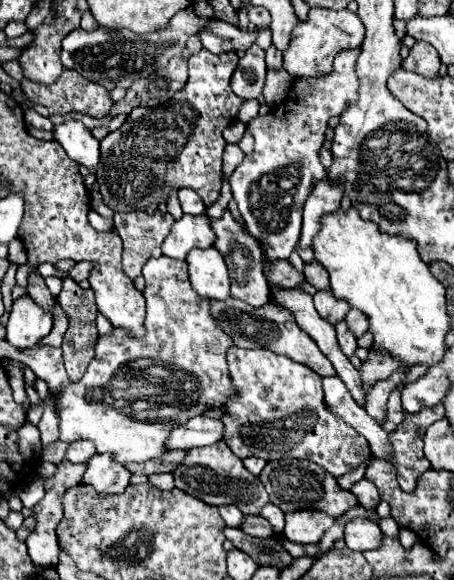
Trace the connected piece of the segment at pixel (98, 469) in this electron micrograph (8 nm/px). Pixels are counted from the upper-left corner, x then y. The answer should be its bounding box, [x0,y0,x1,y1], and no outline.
[83,454,131,494]

